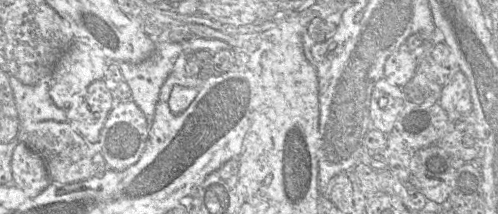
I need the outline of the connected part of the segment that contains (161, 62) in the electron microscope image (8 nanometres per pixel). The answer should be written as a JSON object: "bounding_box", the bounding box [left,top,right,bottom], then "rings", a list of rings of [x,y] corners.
{"bounding_box":[119,36,231,126],"rings":[[[193,36],[190,40],[180,43],[156,42],[153,54],[140,63],[119,62],[124,80],[129,84],[132,91],[132,100],[138,105],[146,116],[150,126],[153,123],[156,105],[159,99],[160,90],[166,78],[173,71],[174,63],[179,55],[184,52],[196,52],[198,50],[209,50],[216,53],[220,50],[230,50],[231,47],[226,42],[219,39],[209,39]]]}

